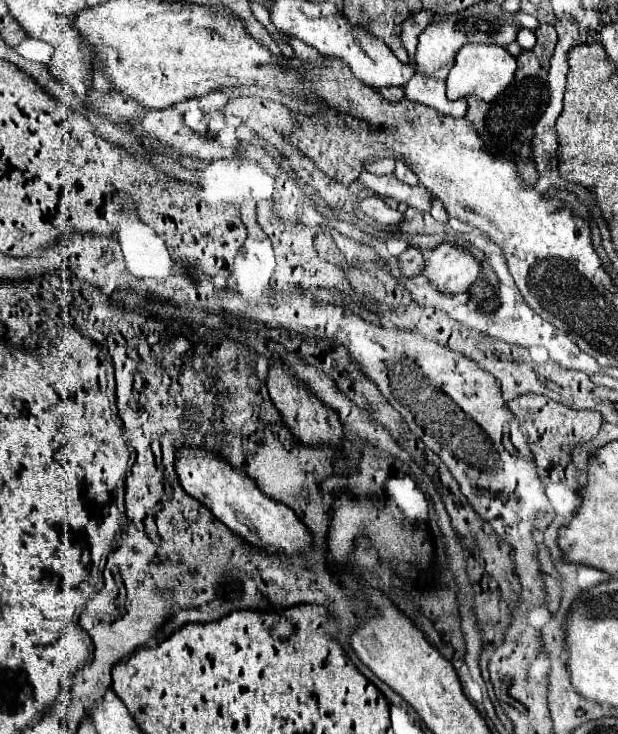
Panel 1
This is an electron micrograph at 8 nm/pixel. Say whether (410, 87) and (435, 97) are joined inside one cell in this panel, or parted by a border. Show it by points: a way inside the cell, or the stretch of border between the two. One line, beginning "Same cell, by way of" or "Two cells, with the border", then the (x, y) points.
Same cell, by way of (423, 94)

